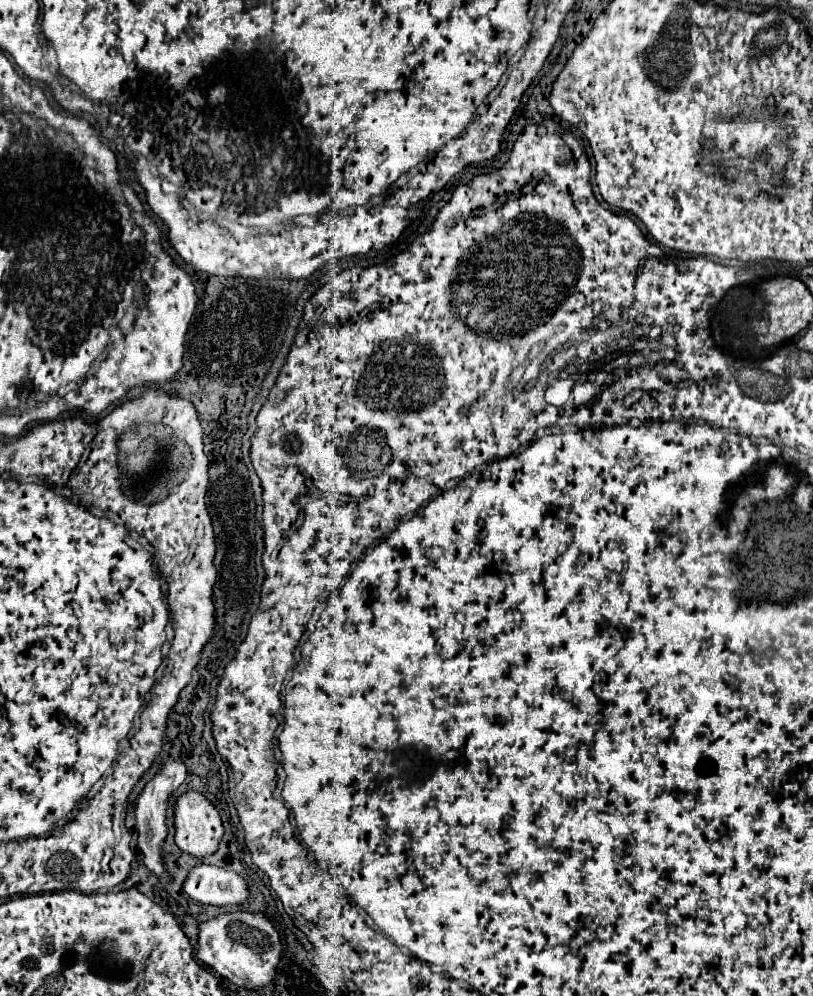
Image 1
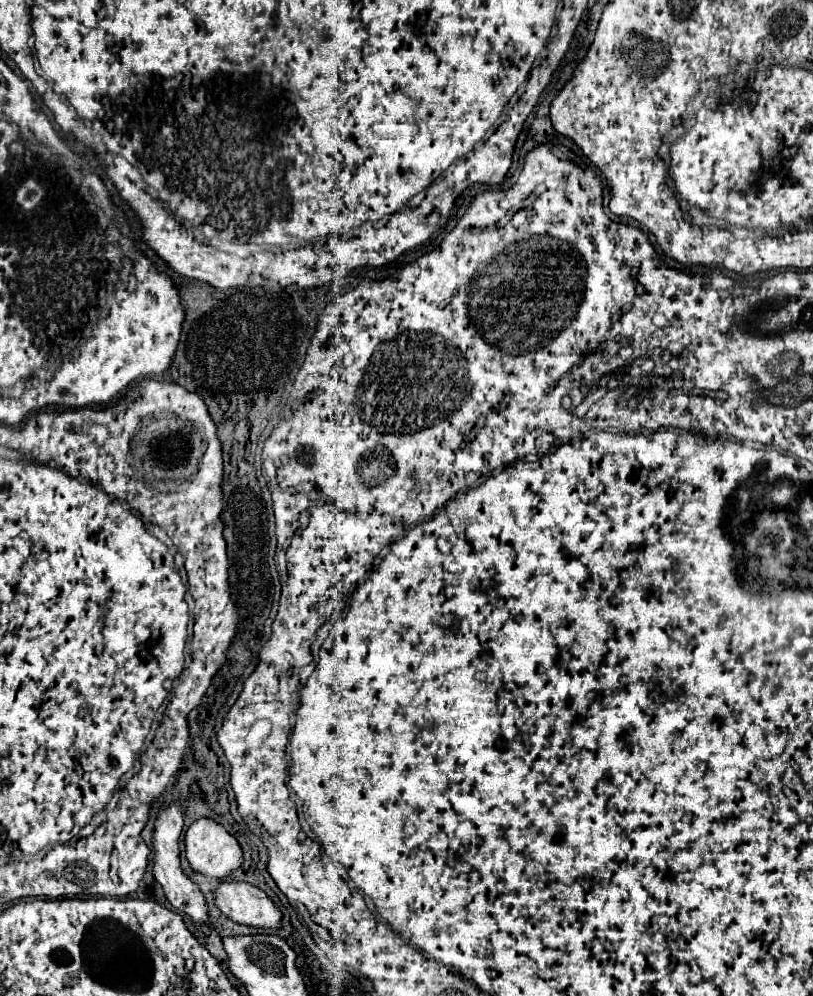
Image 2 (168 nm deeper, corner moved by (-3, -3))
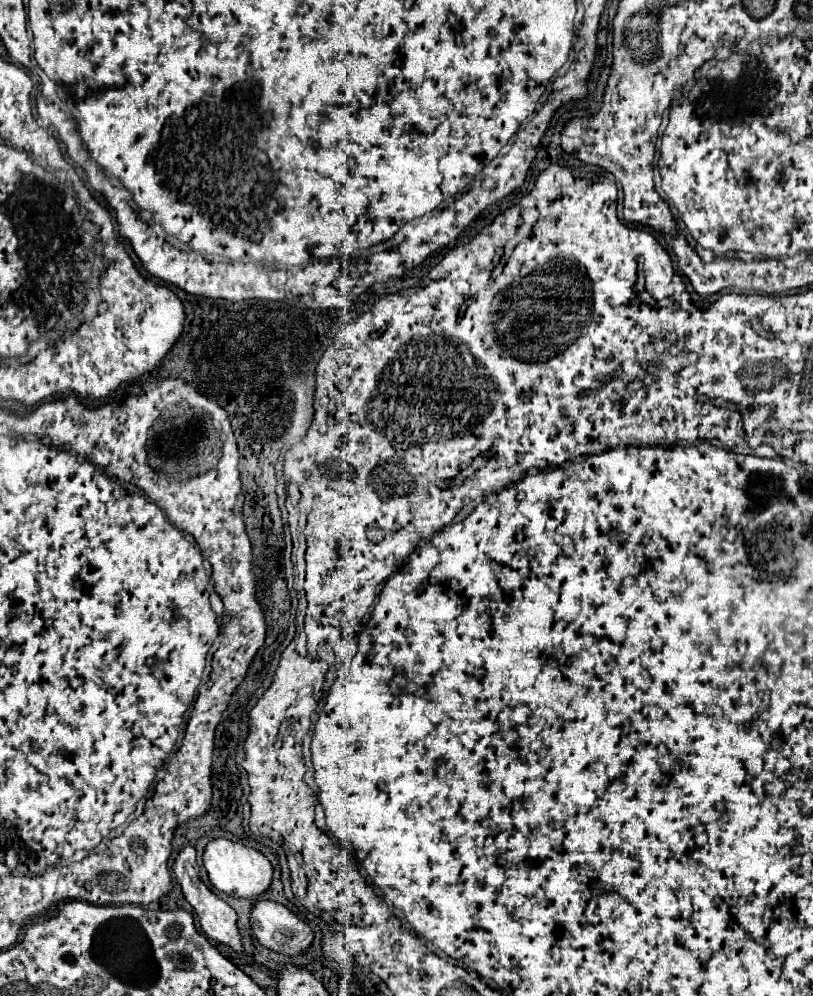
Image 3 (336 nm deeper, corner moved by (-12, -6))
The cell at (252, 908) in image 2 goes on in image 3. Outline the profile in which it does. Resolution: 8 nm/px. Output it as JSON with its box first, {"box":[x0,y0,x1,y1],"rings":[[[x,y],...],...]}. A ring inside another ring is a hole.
{"box":[250,898,314,956],"rings":[[[266,898],[254,900],[250,926],[262,946],[288,956],[306,952],[314,940],[308,924],[298,920],[286,906]]]}

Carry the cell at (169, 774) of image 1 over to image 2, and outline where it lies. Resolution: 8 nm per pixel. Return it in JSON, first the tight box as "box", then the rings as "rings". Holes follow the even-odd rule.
{"box":[153,805,209,925],"rings":[[[169,805],[159,813],[159,819],[155,821],[155,835],[153,835],[153,851],[155,851],[155,867],[153,867],[153,875],[155,879],[161,883],[165,897],[169,899],[169,903],[177,909],[187,913],[195,923],[205,925],[209,919],[209,909],[207,909],[207,901],[205,895],[201,893],[201,889],[197,887],[197,883],[193,883],[187,875],[183,875],[181,871],[181,863],[179,863],[179,837],[183,831],[183,813],[181,807]]]}

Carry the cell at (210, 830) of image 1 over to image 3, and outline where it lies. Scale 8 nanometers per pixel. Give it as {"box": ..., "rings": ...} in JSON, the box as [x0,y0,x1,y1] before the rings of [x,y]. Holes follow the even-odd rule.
{"box":[204,838,272,898],"rings":[[[214,838],[204,850],[204,868],[216,890],[240,896],[240,898],[260,898],[272,880],[272,866],[262,852],[228,838]]]}

